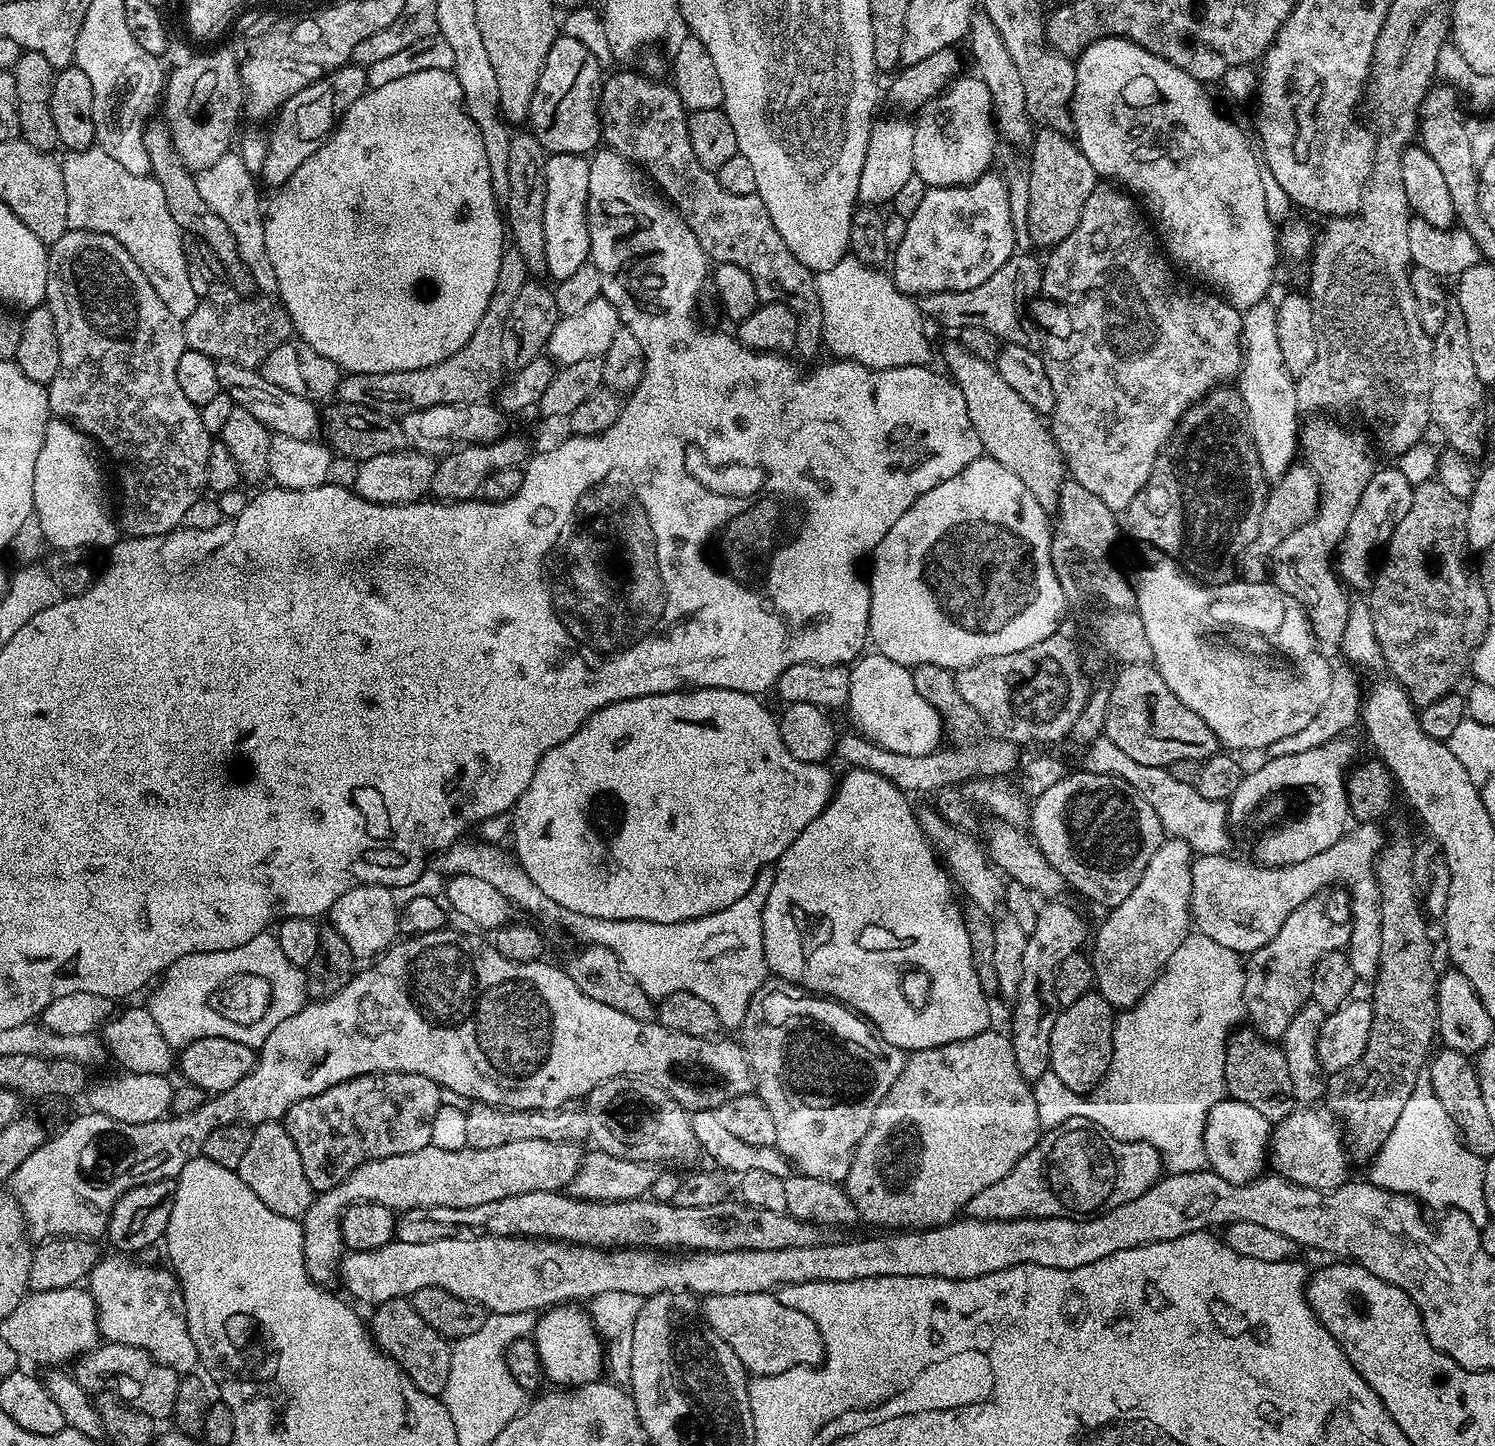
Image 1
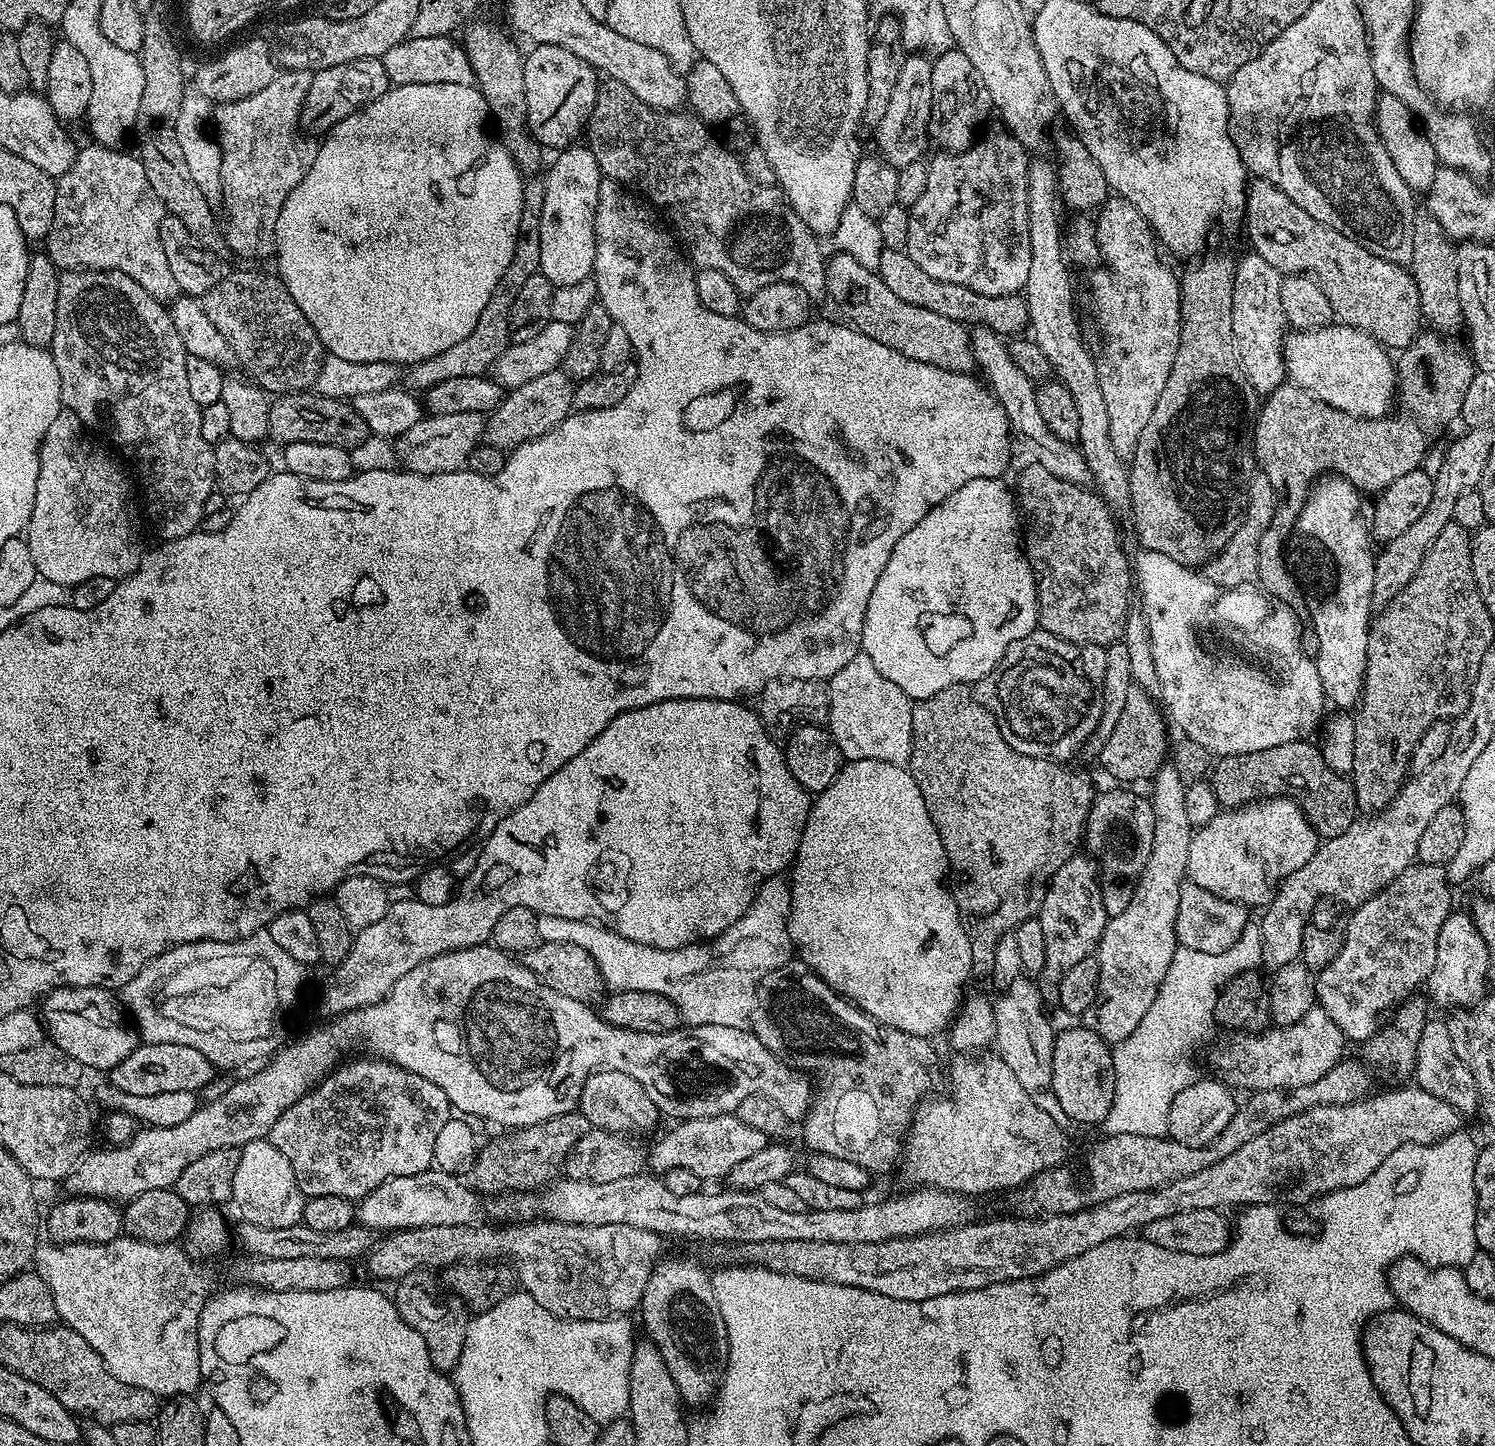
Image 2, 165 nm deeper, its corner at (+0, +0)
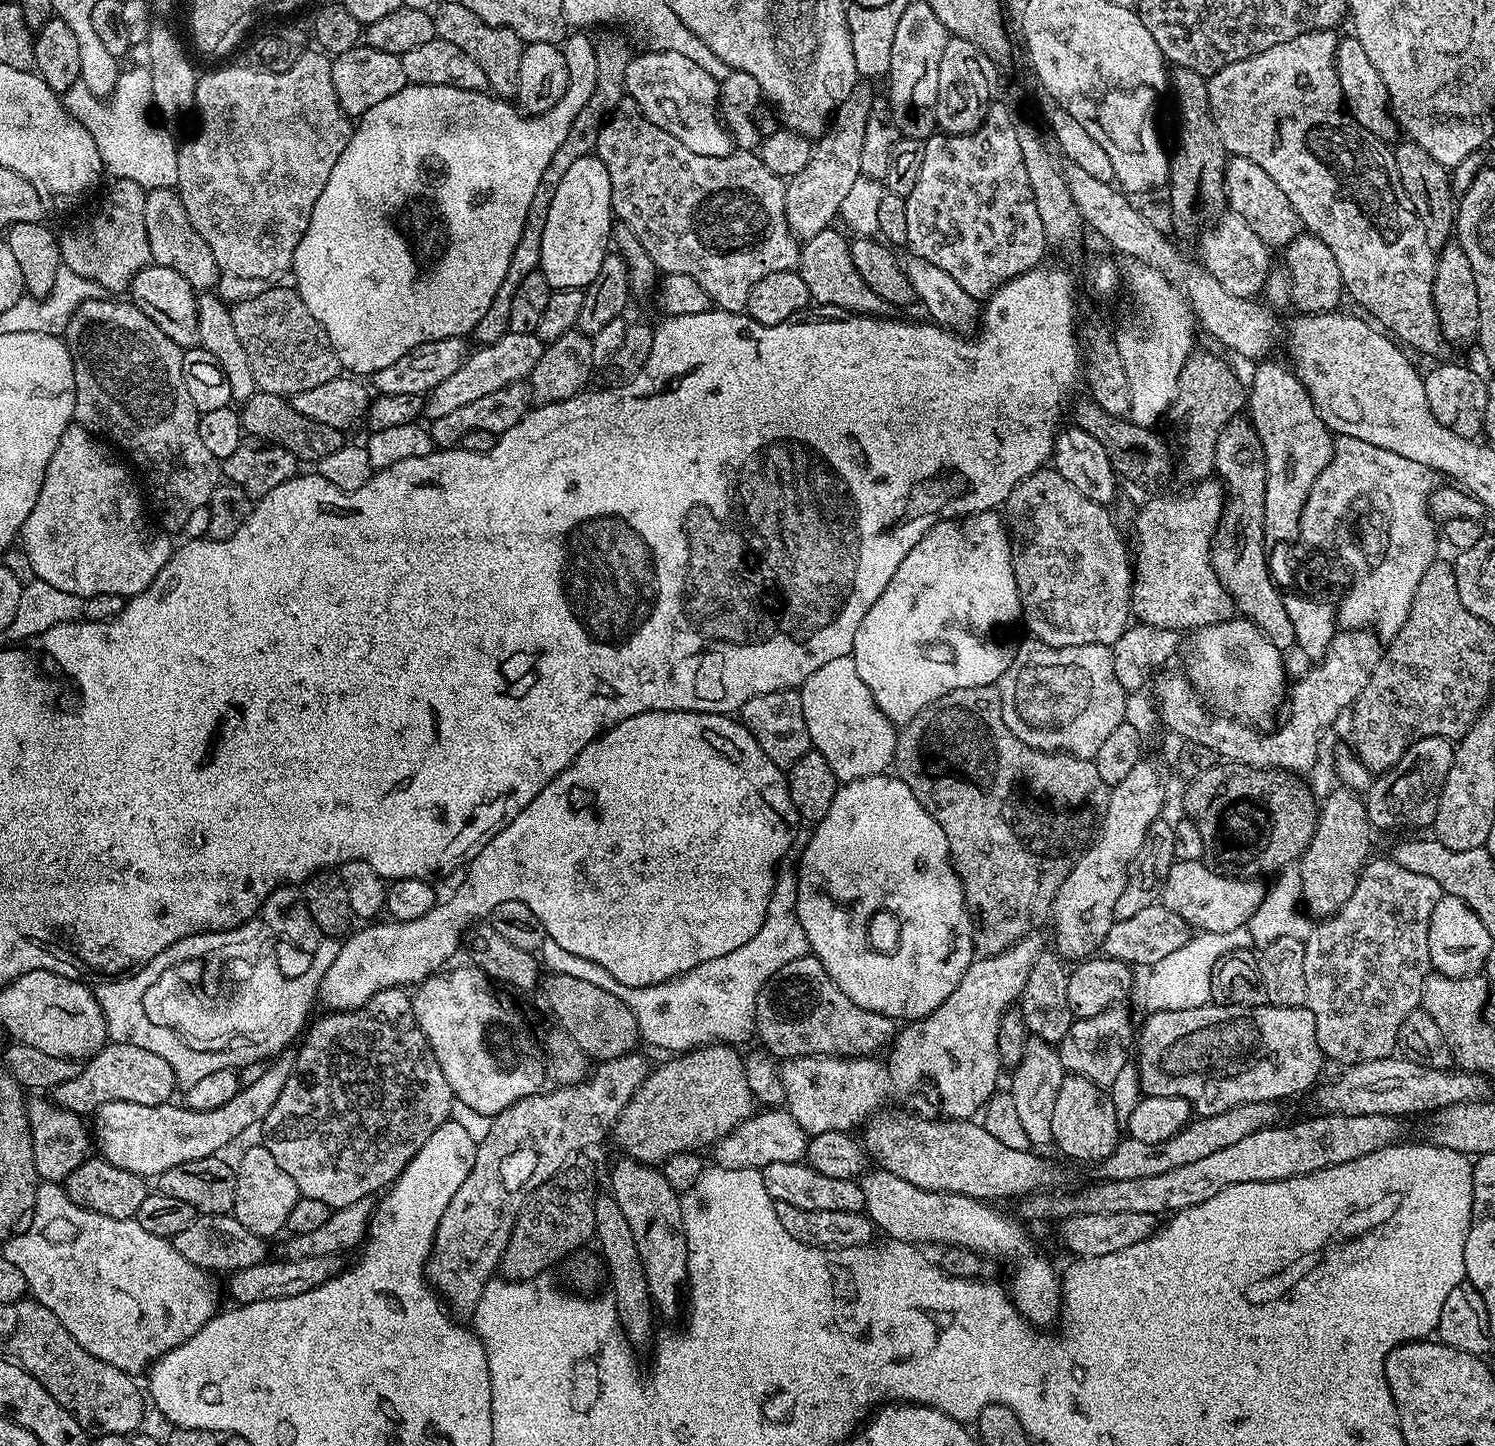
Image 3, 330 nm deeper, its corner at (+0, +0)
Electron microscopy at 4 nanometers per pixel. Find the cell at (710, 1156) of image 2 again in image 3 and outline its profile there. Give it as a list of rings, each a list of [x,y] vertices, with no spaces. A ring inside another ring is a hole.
[[[760,1110],[746,1122],[739,1124],[734,1131],[716,1141],[715,1163],[722,1168],[759,1168],[763,1170],[770,1162],[800,1162],[805,1159],[809,1133],[798,1126],[798,1122],[786,1110]]]

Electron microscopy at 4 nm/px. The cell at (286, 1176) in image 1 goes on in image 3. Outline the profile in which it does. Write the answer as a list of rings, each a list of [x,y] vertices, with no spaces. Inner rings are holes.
[[[256,1142],[253,1148],[248,1148],[240,1156],[240,1164],[235,1165],[236,1170],[236,1201],[231,1210],[246,1230],[254,1234],[271,1238],[287,1229],[290,1210],[294,1210],[294,1202],[300,1200],[298,1186],[294,1186],[294,1178],[274,1162],[274,1154],[264,1147],[263,1143]]]

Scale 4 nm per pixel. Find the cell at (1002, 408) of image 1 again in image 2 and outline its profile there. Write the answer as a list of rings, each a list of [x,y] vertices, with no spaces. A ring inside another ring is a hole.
[[[837,251],[835,255],[826,264],[824,290],[827,299],[836,303],[837,310],[845,316],[841,317],[851,327],[866,334],[866,338],[874,338],[874,342],[882,342],[882,346],[890,346],[890,350],[898,350],[898,354],[906,358],[914,358],[952,373],[971,373],[975,369],[971,333],[965,325],[897,298],[886,282],[882,282],[879,271],[854,262],[854,258],[844,252]]]

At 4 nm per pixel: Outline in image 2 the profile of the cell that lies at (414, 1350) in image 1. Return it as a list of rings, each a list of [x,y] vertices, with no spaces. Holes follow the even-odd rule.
[[[415,1268],[410,1274],[395,1281],[394,1299],[398,1314],[426,1342],[426,1350],[430,1350],[430,1362],[439,1372],[448,1374],[458,1366],[458,1358],[464,1356],[466,1334],[470,1331],[470,1310],[462,1302],[462,1298],[452,1295],[442,1287],[435,1271],[426,1268]]]

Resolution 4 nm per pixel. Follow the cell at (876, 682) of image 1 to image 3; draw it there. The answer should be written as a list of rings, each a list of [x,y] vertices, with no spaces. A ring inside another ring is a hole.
[[[851,656],[824,663],[810,674],[810,678],[806,678],[798,691],[802,698],[802,718],[806,718],[812,748],[826,758],[837,781],[870,778],[889,771],[896,759],[898,728],[874,702],[874,694],[870,694],[870,686],[862,682]]]

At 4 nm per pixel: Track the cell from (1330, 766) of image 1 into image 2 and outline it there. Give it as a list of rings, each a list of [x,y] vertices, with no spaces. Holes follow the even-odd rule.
[[[1287,796],[1265,798],[1244,804],[1241,808],[1221,810],[1217,816],[1210,818],[1210,822],[1206,822],[1206,826],[1193,831],[1187,879],[1223,900],[1232,900],[1235,904],[1245,906],[1267,906],[1276,897],[1280,883],[1294,874],[1294,870],[1302,870],[1302,866],[1314,858],[1317,847],[1318,837],[1312,823],[1295,800]]]

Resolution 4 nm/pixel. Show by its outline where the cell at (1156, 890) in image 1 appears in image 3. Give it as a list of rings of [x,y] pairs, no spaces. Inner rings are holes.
[[[1124,1006],[1107,1008],[1102,1014],[1094,1014],[1090,1018],[1073,1019],[1070,1030],[1061,1038],[1058,1051],[1065,1073],[1084,1076],[1098,1087],[1108,1090],[1115,1085],[1118,1074],[1130,1062],[1128,1048],[1134,1044],[1134,1024],[1132,1016]]]

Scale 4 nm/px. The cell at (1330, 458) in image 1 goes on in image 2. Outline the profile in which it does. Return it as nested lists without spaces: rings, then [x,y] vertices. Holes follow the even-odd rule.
[[[1431,330],[1421,331],[1419,336],[1414,338],[1414,342],[1410,342],[1410,346],[1399,349],[1398,355],[1395,357],[1394,363],[1396,366],[1396,383],[1398,388],[1398,404],[1404,409],[1400,413],[1397,411],[1395,414],[1389,414],[1379,420],[1366,420],[1358,416],[1351,416],[1346,414],[1342,410],[1338,410],[1334,406],[1330,406],[1326,402],[1322,402],[1317,396],[1311,396],[1306,389],[1298,387],[1297,384],[1291,382],[1285,382],[1277,386],[1273,392],[1267,393],[1263,397],[1262,403],[1259,405],[1258,411],[1254,416],[1254,423],[1252,425],[1252,452],[1256,456],[1256,467],[1259,471],[1266,474],[1266,478],[1270,478],[1270,486],[1274,486],[1274,494],[1276,495],[1276,509],[1274,510],[1274,518],[1270,522],[1270,526],[1262,534],[1262,538],[1258,542],[1258,574],[1256,580],[1259,587],[1264,591],[1269,592],[1274,598],[1278,598],[1282,602],[1286,602],[1286,606],[1290,606],[1290,610],[1294,610],[1294,614],[1299,618],[1300,626],[1300,645],[1304,648],[1304,653],[1308,656],[1315,658],[1318,654],[1318,633],[1314,631],[1314,626],[1311,624],[1310,610],[1308,609],[1308,597],[1305,596],[1304,591],[1300,589],[1300,583],[1296,581],[1295,576],[1292,574],[1291,568],[1288,566],[1286,559],[1286,548],[1284,552],[1284,543],[1289,543],[1292,535],[1292,529],[1296,526],[1296,519],[1300,517],[1300,511],[1302,506],[1306,502],[1308,493],[1312,491],[1312,485],[1325,474],[1335,474],[1346,478],[1354,485],[1355,488],[1360,489],[1361,493],[1379,494],[1384,491],[1386,486],[1390,486],[1390,482],[1395,482],[1397,478],[1402,478],[1402,474],[1410,474],[1410,470],[1421,467],[1424,462],[1424,455],[1427,454],[1429,448],[1433,447],[1436,435],[1443,430],[1447,424],[1457,423],[1460,420],[1460,411],[1462,410],[1462,398],[1466,398],[1466,390],[1470,387],[1470,382],[1475,378],[1477,374],[1477,367],[1475,360],[1467,351],[1464,352],[1458,345],[1452,344],[1456,342],[1449,342],[1445,337],[1441,336],[1439,332]]]

